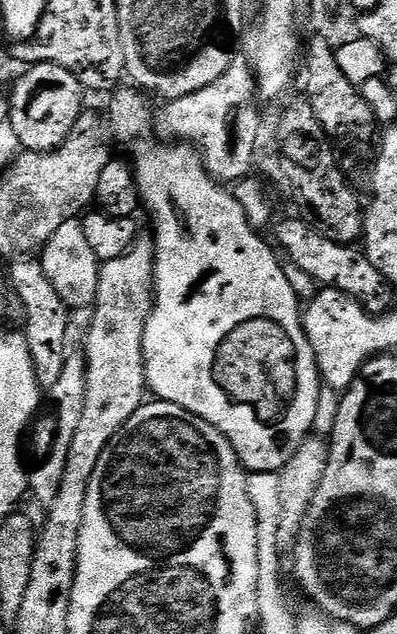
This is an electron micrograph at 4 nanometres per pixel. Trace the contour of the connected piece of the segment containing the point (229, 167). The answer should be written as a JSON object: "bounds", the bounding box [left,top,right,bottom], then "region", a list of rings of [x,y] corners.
{"bounds":[157,56,263,183],"region":[[[232,56],[229,67],[217,83],[209,83],[201,91],[193,91],[193,95],[185,95],[176,101],[167,101],[164,109],[157,113],[157,129],[164,133],[164,138],[178,139],[192,145],[203,159],[203,166],[208,173],[220,183],[238,183],[252,172],[251,164],[255,161],[255,152],[259,149],[259,132],[263,129],[263,117],[259,114],[260,98],[257,96],[255,71],[250,56]]]}

